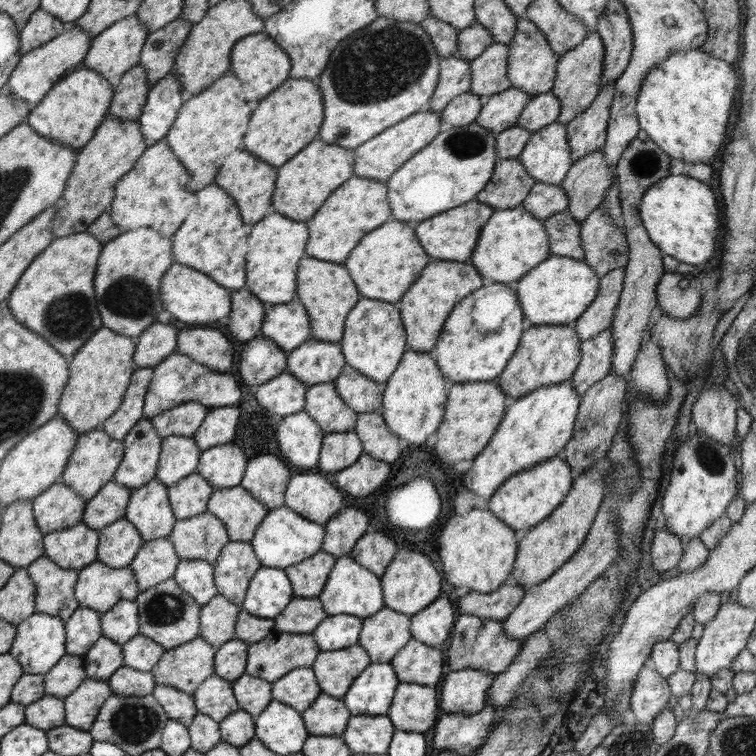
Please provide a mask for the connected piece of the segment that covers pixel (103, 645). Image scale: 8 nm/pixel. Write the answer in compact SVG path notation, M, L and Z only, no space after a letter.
M100 637L82 657L88 678L107 681L123 665L123 648L109 638Z

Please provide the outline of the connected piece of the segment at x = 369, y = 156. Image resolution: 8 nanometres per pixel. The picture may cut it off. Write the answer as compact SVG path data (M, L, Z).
M420 110L412 116L408 116L353 149L355 154L353 176L387 181L414 153L432 142L444 127L445 125L441 122L441 113L438 112Z

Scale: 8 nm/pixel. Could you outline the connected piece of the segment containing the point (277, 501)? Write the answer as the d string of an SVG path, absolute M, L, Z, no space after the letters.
M272 454L252 457L239 486L270 510L282 507L286 486L292 478L290 467L282 458Z

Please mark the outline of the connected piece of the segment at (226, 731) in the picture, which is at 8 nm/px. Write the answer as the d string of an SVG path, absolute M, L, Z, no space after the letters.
M240 708L226 716L219 724L221 741L236 747L245 745L256 734L256 720Z

